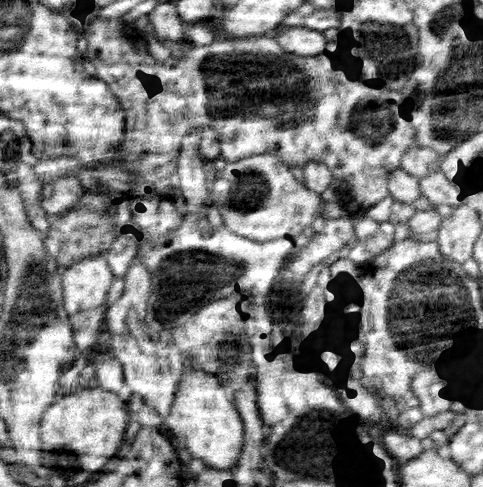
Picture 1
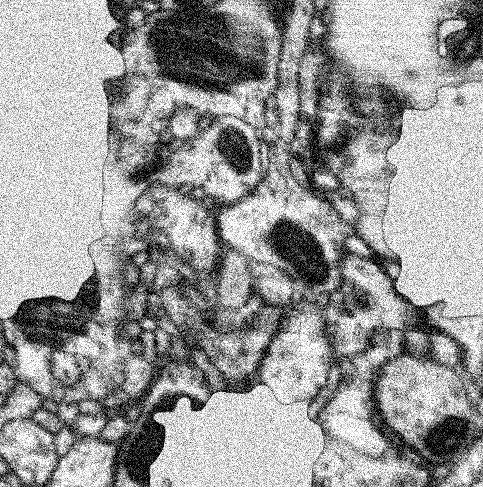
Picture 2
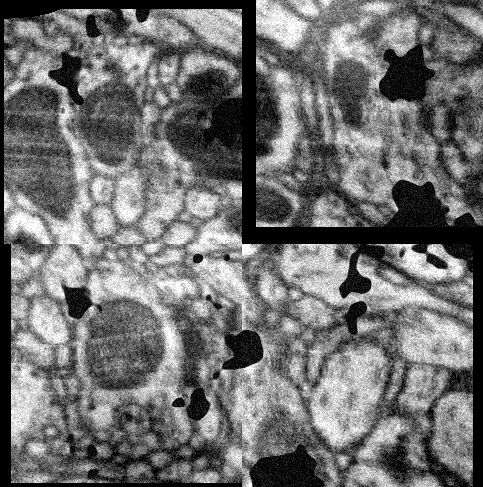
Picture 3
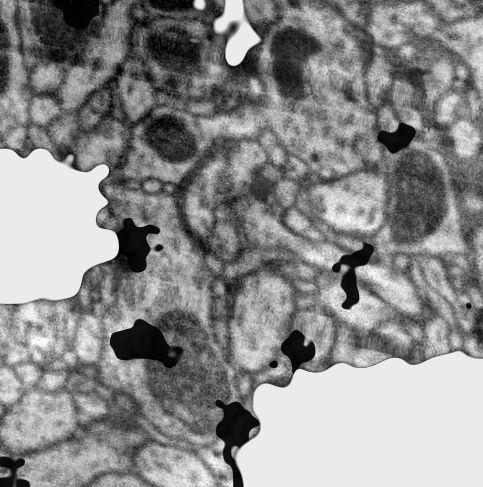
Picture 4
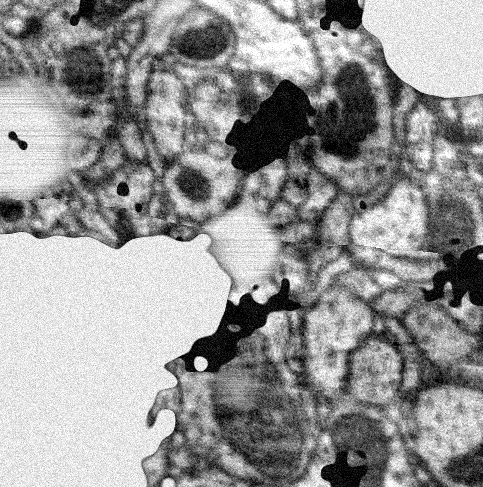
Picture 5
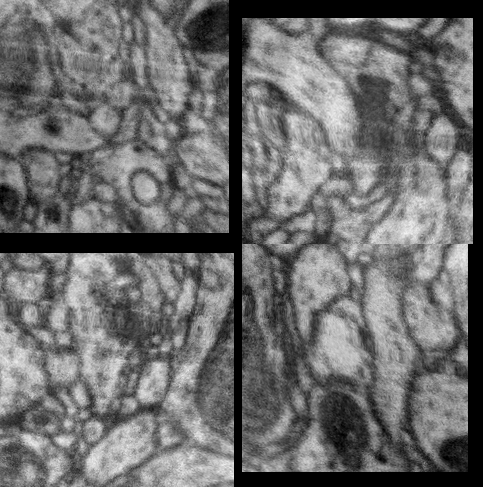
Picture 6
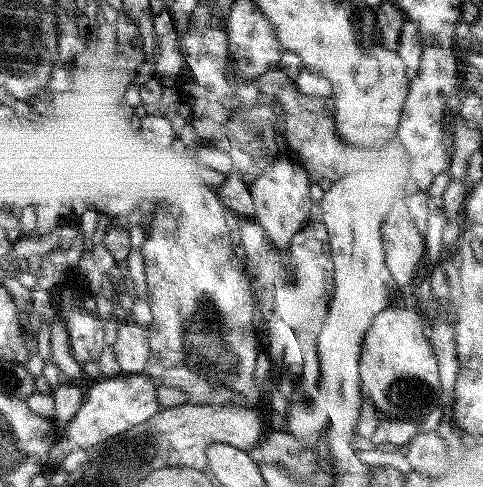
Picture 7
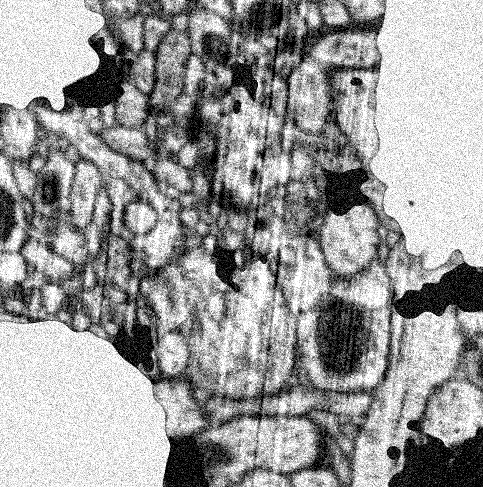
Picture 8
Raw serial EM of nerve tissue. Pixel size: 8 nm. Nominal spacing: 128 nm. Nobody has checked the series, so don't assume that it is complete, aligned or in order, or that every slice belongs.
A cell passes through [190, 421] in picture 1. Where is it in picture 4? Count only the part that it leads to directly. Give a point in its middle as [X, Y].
[263, 306]

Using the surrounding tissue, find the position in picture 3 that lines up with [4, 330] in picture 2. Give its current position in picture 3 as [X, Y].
[71, 399]

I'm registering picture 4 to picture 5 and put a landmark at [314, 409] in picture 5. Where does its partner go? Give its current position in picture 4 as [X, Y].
[240, 366]

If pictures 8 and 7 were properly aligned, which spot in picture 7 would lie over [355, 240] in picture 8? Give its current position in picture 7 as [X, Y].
[290, 183]

